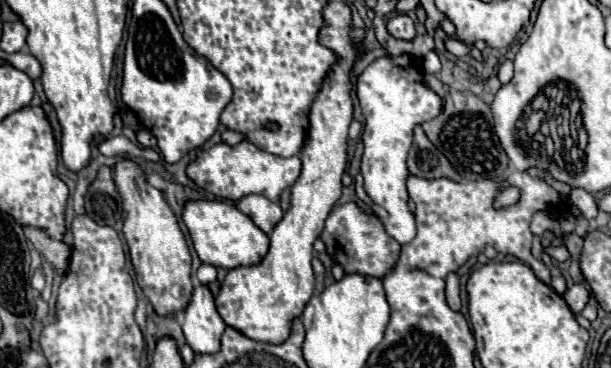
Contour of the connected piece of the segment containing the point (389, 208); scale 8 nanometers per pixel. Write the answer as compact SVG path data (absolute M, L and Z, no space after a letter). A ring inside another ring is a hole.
M382 56L378 60L374 60L356 80L356 94L362 106L362 112L366 116L364 122L364 134L362 134L362 142L364 142L364 156L362 156L362 176L364 176L364 188L368 192L368 196L388 212L388 222L384 224L386 232L400 244L408 244L410 240L414 240L416 236L416 226L414 226L414 216L408 210L408 192L406 192L406 176L408 176L408 168L406 168L406 156L408 150L412 146L412 128L416 124L428 122L432 118L436 118L442 110L442 100L440 96L436 96L428 86L424 86L422 82L422 72L420 72L420 60L412 60L408 56Z

